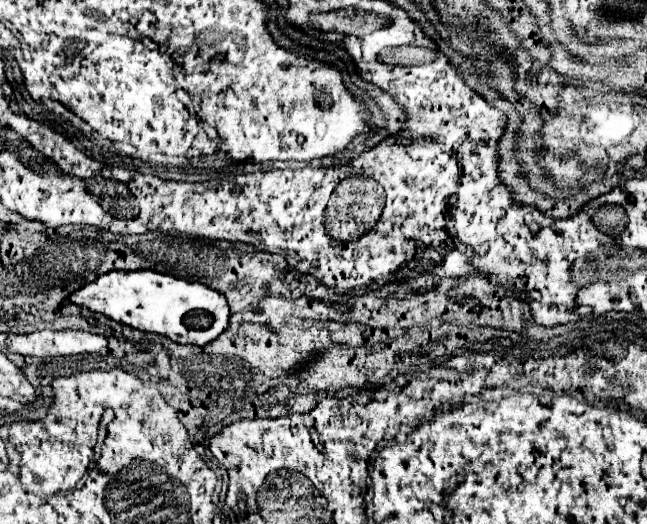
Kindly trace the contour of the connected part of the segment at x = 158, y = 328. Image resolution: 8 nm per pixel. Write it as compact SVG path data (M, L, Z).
M114 270L102 274L94 282L76 290L70 300L136 330L162 334L172 342L194 346L206 346L216 340L228 328L232 314L228 308L228 300L224 300L224 294L214 292L204 284L186 282L176 276L160 274L154 270Z

